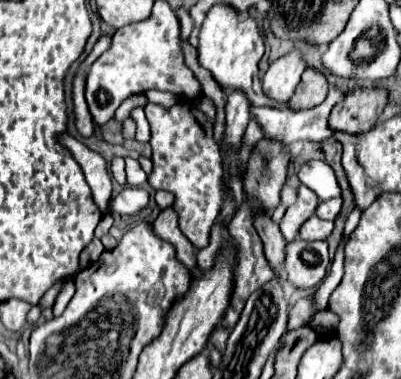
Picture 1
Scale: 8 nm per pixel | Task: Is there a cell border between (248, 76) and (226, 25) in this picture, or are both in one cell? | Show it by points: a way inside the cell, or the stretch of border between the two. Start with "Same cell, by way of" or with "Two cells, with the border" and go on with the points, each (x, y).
Same cell, by way of (228, 69)

